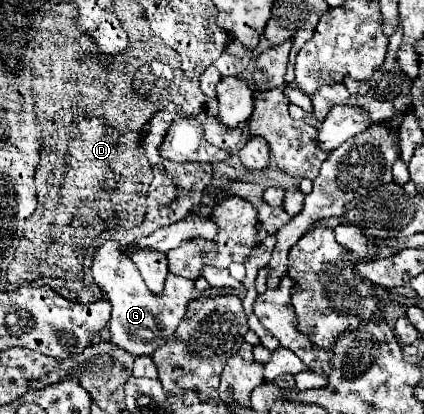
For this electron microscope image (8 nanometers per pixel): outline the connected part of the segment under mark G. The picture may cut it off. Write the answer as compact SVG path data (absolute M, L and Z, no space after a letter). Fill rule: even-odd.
M105 239L103 245L95 249L91 271L103 297L113 307L111 319L109 319L111 343L123 347L133 355L153 355L153 351L165 345L165 341L175 333L177 325L183 321L187 303L191 301L195 291L195 283L191 279L169 273L163 293L153 295L145 287L131 257L121 251L121 245L117 243L117 239Z

